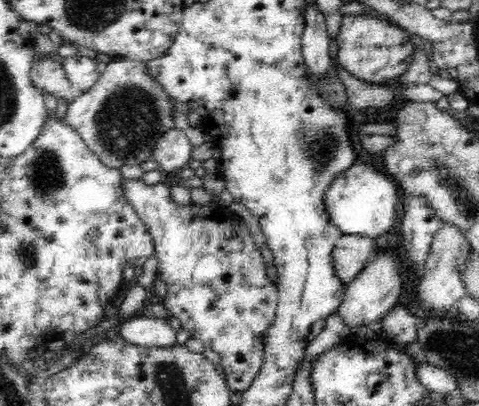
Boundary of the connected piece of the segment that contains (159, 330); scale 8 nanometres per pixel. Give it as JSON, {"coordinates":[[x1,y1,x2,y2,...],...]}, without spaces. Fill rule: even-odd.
{"coordinates":[[141,314,128,318,118,333,128,344,141,347,166,348,177,344,177,331,168,320]]}

